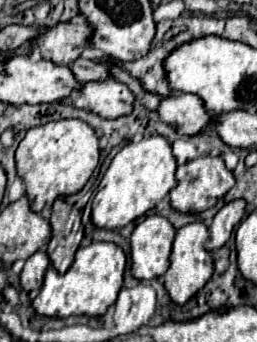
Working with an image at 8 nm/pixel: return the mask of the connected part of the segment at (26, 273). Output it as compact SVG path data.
M38 250L36 254L32 254L22 272L20 272L20 286L30 294L30 298L34 298L38 294L38 290L42 288L42 282L44 282L44 274L50 266L50 260L46 256L46 252Z

